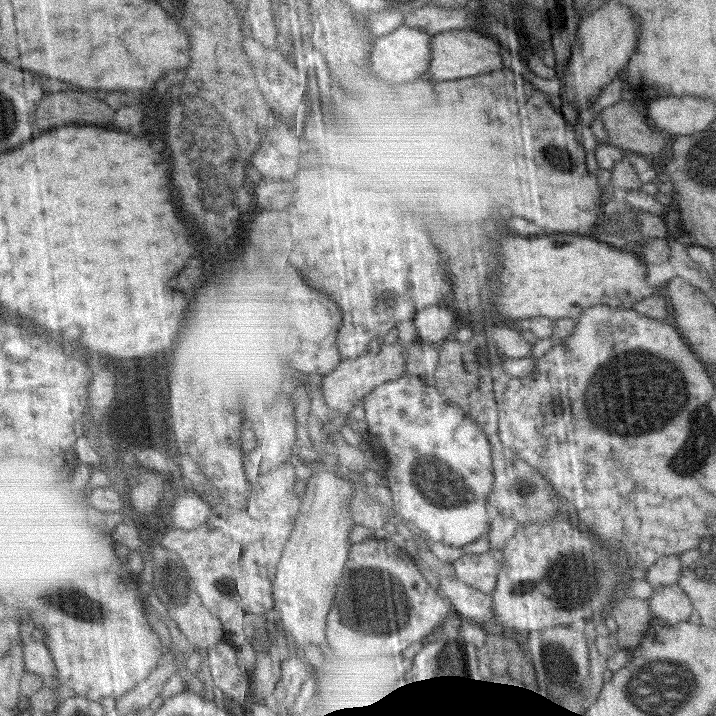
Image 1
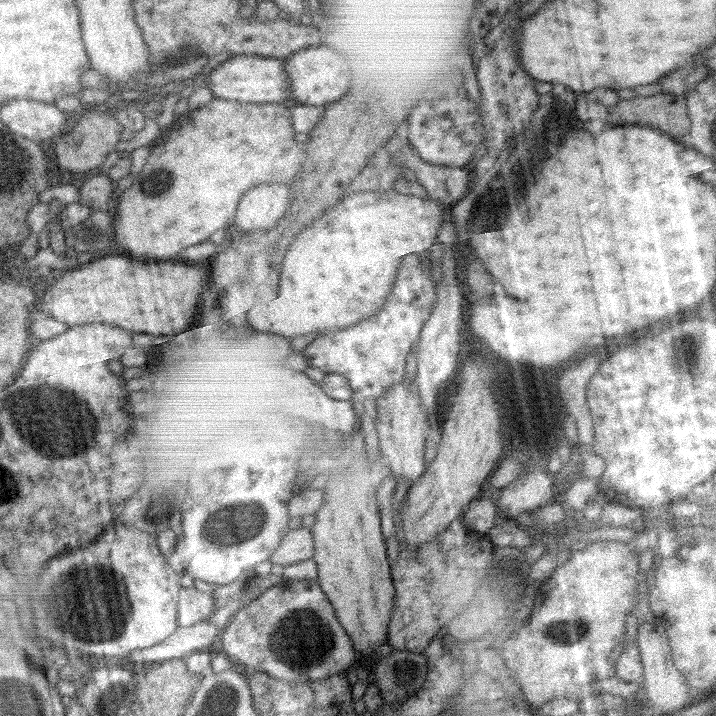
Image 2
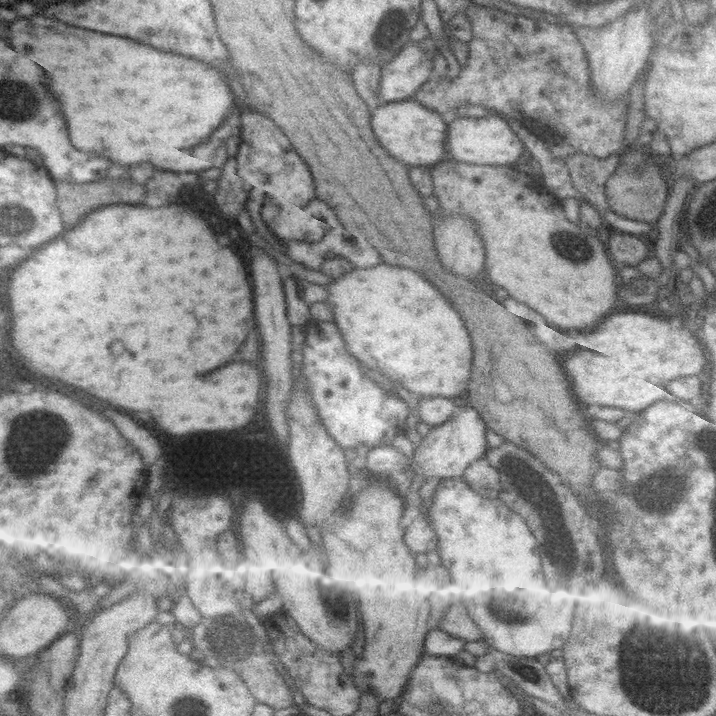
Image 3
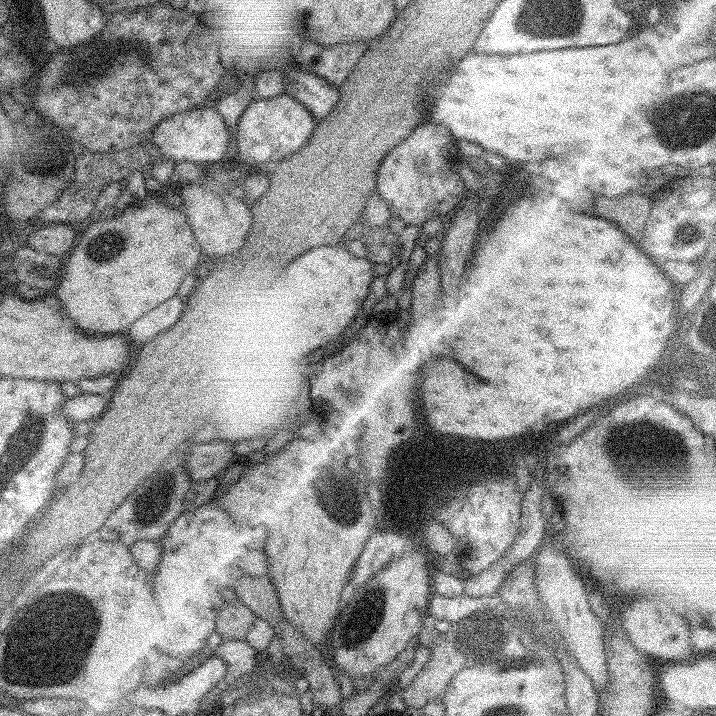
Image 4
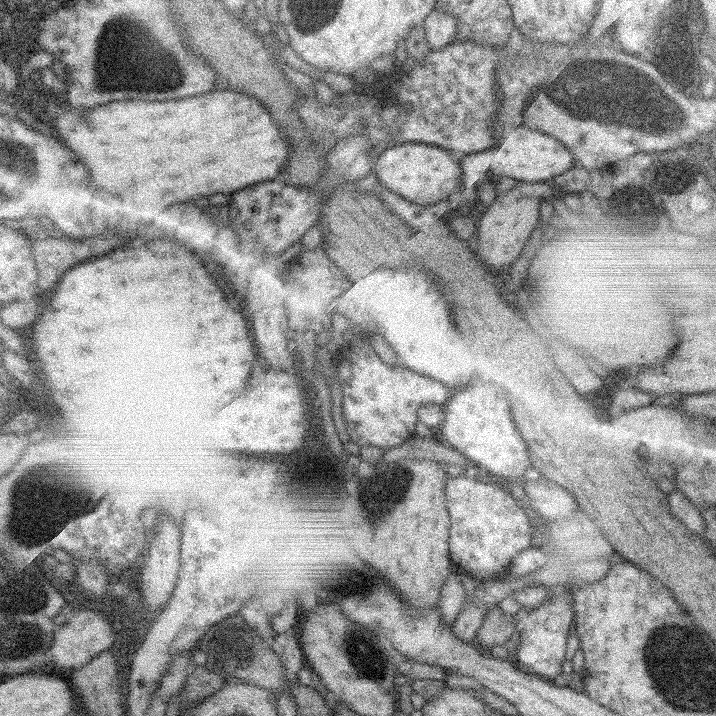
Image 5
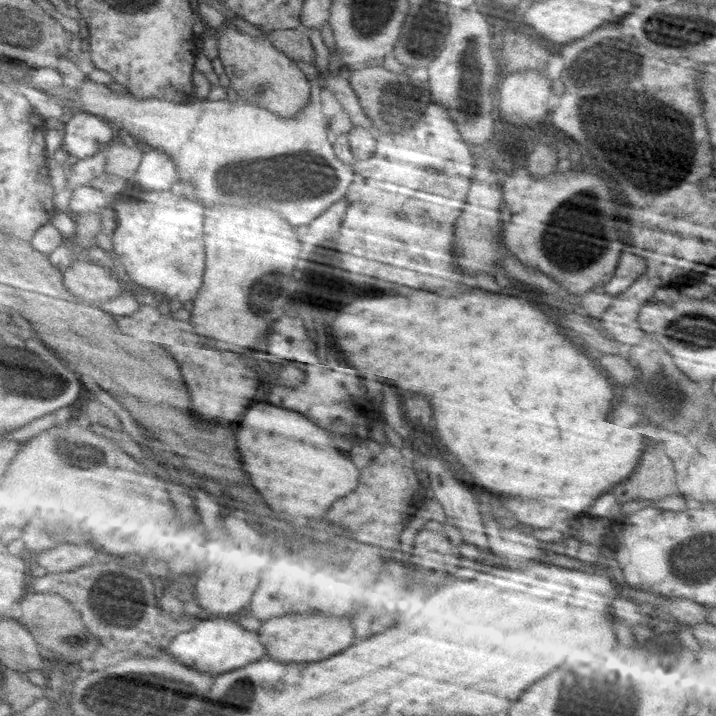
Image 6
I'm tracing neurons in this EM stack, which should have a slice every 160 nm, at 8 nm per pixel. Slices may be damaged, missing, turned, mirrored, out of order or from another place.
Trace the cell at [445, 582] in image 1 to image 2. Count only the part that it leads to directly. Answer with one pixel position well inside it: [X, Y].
[184, 641]

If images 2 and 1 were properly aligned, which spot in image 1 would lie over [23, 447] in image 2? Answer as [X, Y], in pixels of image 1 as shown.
[663, 425]

